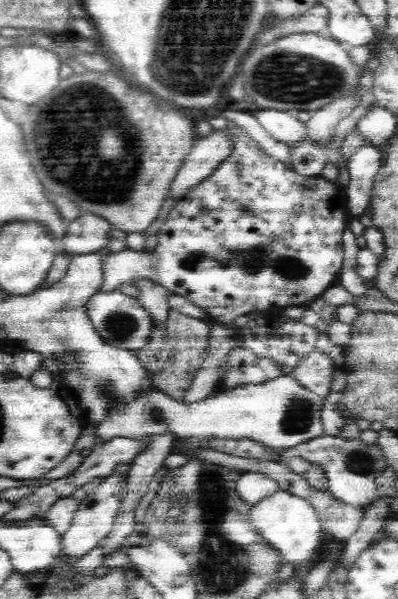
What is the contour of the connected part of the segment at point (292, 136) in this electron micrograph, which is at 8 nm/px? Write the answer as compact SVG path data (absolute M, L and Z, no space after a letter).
M271 108L254 113L261 126L277 140L297 144L307 139L306 123L299 121L294 112Z

